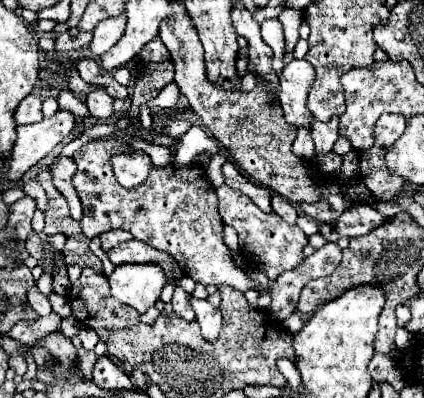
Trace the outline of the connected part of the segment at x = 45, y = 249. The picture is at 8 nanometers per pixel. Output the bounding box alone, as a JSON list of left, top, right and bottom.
[27,232,65,274]

